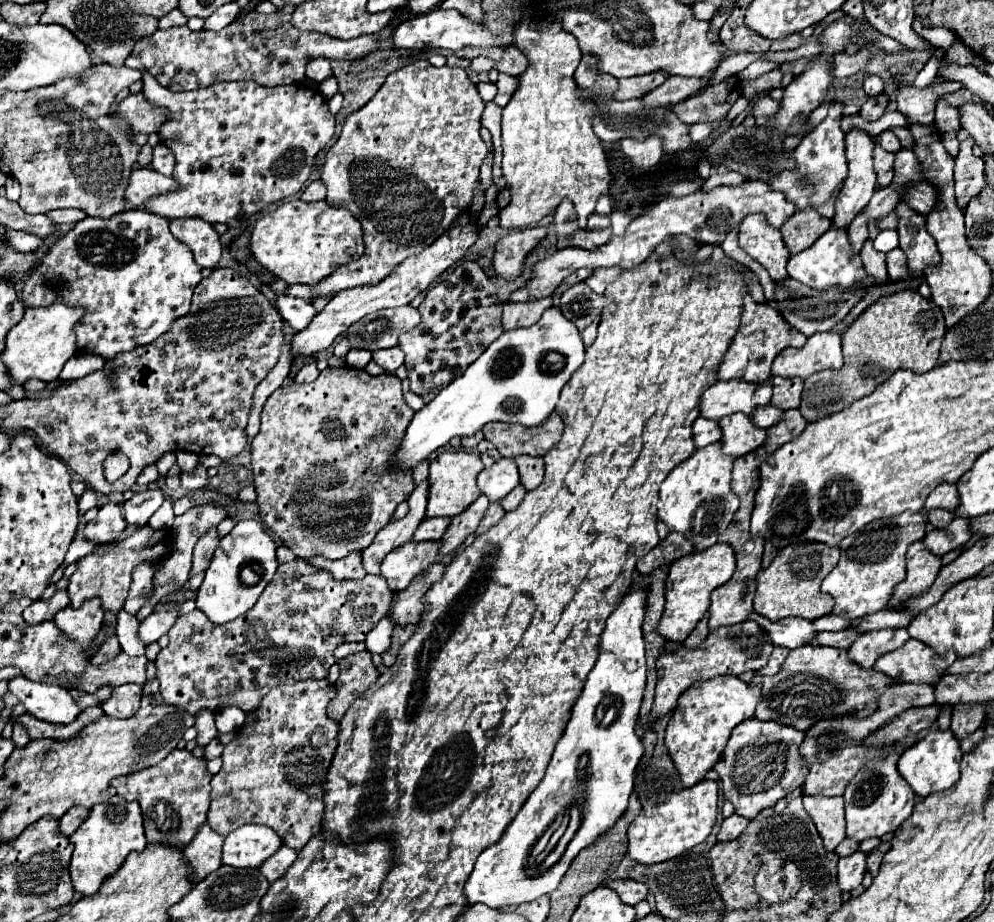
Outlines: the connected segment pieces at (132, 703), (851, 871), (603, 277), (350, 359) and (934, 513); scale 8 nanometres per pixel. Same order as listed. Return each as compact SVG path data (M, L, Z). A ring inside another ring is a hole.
M135 684L117 686L113 690L111 698L101 704L103 712L107 716L115 716L115 718L131 718L139 708L141 690L143 690L143 686L135 686Z
M853 852L851 856L839 858L837 880L839 880L839 886L843 892L849 892L861 884L863 874L865 874L865 858L867 858L867 854L863 854L863 852Z
M613 266L613 268L599 268L599 270L597 270L595 274L591 274L585 282L593 288L593 292L603 294L603 290L605 290L611 282L615 282L615 280L619 278L619 272L621 272L619 266Z
M349 350L349 354L345 356L345 360L347 360L347 366L361 370L371 360L371 350Z
M931 510L929 514L927 514L927 518L929 518L929 524L933 526L933 528L947 528L949 526L949 522L953 522L953 512L947 512L947 510Z

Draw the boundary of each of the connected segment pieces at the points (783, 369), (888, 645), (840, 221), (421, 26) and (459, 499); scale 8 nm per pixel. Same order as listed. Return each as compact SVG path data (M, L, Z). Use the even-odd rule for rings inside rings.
M819 332L807 338L803 348L785 348L773 362L773 374L783 378L807 378L819 370L837 370L843 366L841 336Z
M891 628L891 630L873 630L861 634L849 648L849 658L859 666L869 670L879 656L903 646L909 640L907 628Z
M851 128L845 134L849 176L843 190L837 196L833 226L847 228L851 220L869 204L877 180L873 170L873 138L859 128Z
M431 10L427 14L405 20L403 24L399 24L393 30L391 44L397 50L403 50L403 48L417 48L417 50L421 50L421 48L449 48L449 50L459 50L463 46L501 46L501 42L497 42L483 24L477 24L477 22L471 22L471 20L463 18L457 10Z
M441 452L435 460L429 462L429 496L427 496L427 510L425 514L435 516L457 516L461 510L465 510L475 498L481 496L475 478L483 470L483 462L479 454L471 452Z

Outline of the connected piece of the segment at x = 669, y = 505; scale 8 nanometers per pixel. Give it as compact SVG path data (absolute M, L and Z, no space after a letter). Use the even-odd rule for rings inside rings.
M719 442L697 448L691 458L671 470L659 488L659 518L669 526L669 530L681 532L687 540L691 540L697 550L713 546L717 536L729 526L735 510L739 508L739 498L731 494L729 488L733 460L733 456L721 452Z

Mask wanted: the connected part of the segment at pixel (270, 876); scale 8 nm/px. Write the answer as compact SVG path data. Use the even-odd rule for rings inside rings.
M281 846L271 858L267 858L267 862L263 862L263 866L259 866L259 872L269 880L269 882L275 882L297 858L297 852L287 848L287 846Z

